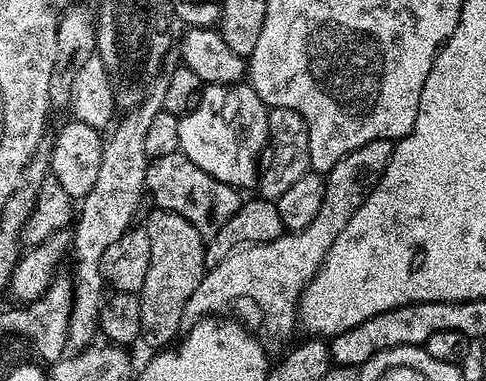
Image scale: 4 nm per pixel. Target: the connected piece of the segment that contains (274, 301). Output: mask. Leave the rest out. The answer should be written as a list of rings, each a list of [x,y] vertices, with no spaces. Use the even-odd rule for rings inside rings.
[[[391,140],[366,142],[366,146],[358,146],[358,150],[330,169],[326,173],[326,199],[306,230],[285,232],[274,238],[274,242],[237,248],[218,266],[207,269],[202,282],[198,282],[198,290],[194,290],[190,302],[186,302],[184,324],[191,326],[197,320],[231,314],[264,342],[284,340],[292,331],[297,331],[300,295],[322,266],[330,246],[334,246],[334,238],[342,234],[346,222],[354,218],[354,210],[366,202],[382,178],[390,162],[392,145]]]

